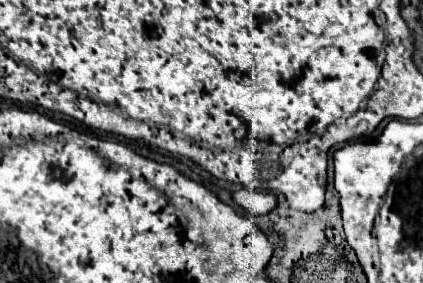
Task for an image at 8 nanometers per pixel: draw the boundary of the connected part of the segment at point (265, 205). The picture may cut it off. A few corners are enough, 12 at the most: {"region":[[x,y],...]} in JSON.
{"region":[[242,187],[232,195],[252,215],[266,215],[276,207],[268,191]]}

